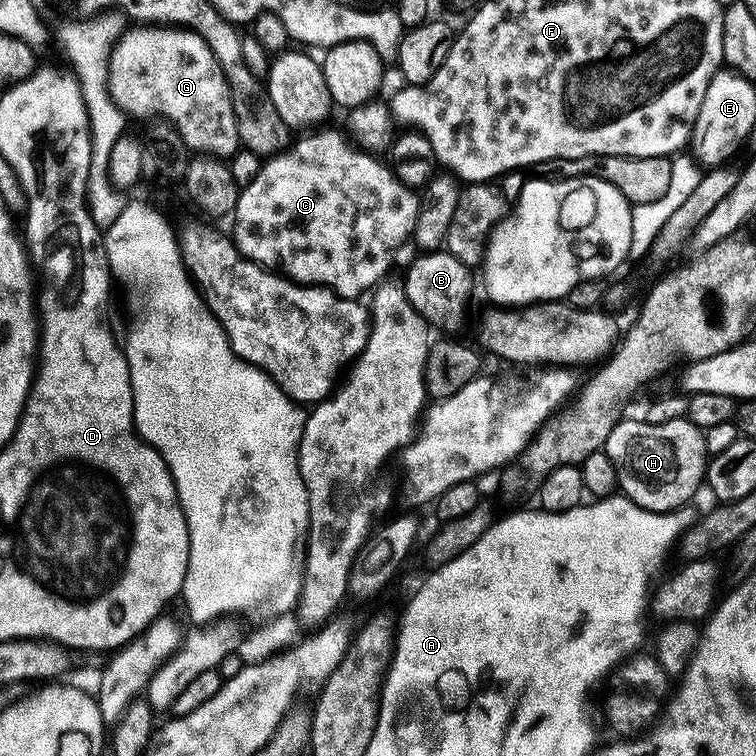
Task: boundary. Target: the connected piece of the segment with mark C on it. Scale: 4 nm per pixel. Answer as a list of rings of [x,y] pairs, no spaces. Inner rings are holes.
[[[322,132],[318,136],[316,134],[308,134],[305,140],[300,140],[291,145],[286,153],[269,159],[263,165],[258,174],[258,178],[254,178],[254,182],[250,182],[250,186],[240,189],[240,196],[236,200],[236,211],[234,219],[236,225],[230,229],[230,235],[236,245],[236,249],[240,255],[246,260],[252,260],[253,263],[259,264],[269,270],[279,269],[283,275],[289,280],[297,284],[306,284],[309,286],[319,286],[322,288],[331,288],[337,294],[347,294],[352,298],[363,297],[363,292],[367,293],[373,289],[376,284],[381,281],[384,270],[388,266],[388,248],[384,245],[384,240],[388,240],[391,236],[407,237],[412,230],[412,223],[416,221],[416,215],[420,213],[422,200],[413,189],[408,188],[400,180],[396,179],[393,169],[387,163],[379,164],[377,157],[367,154],[365,151],[355,152],[350,148],[346,141],[336,132]]]

